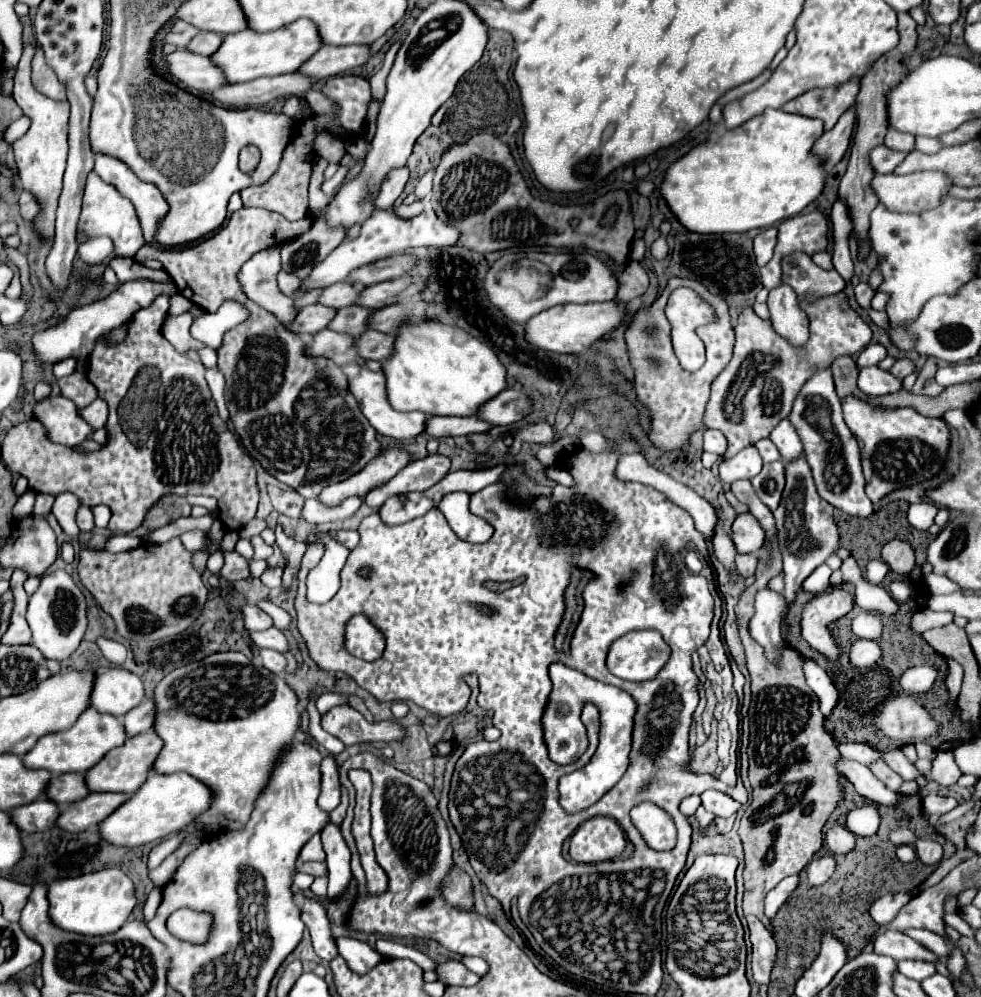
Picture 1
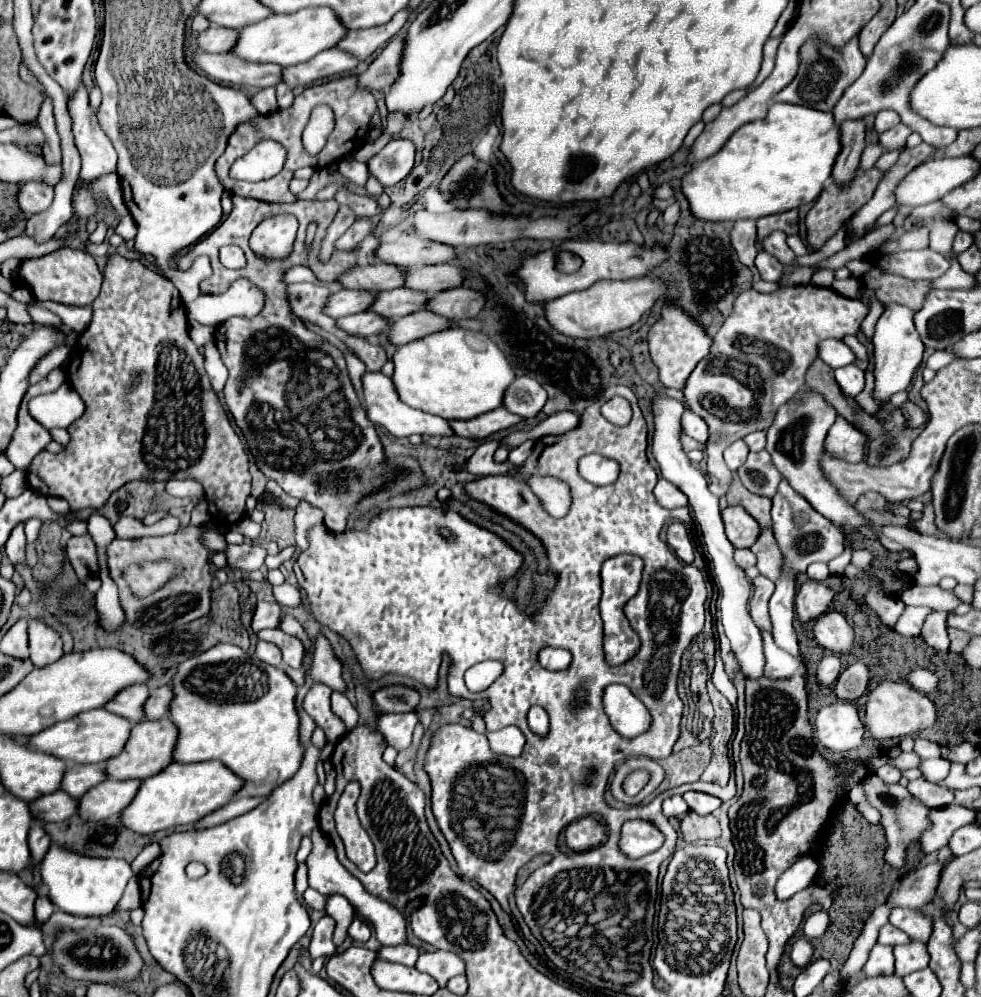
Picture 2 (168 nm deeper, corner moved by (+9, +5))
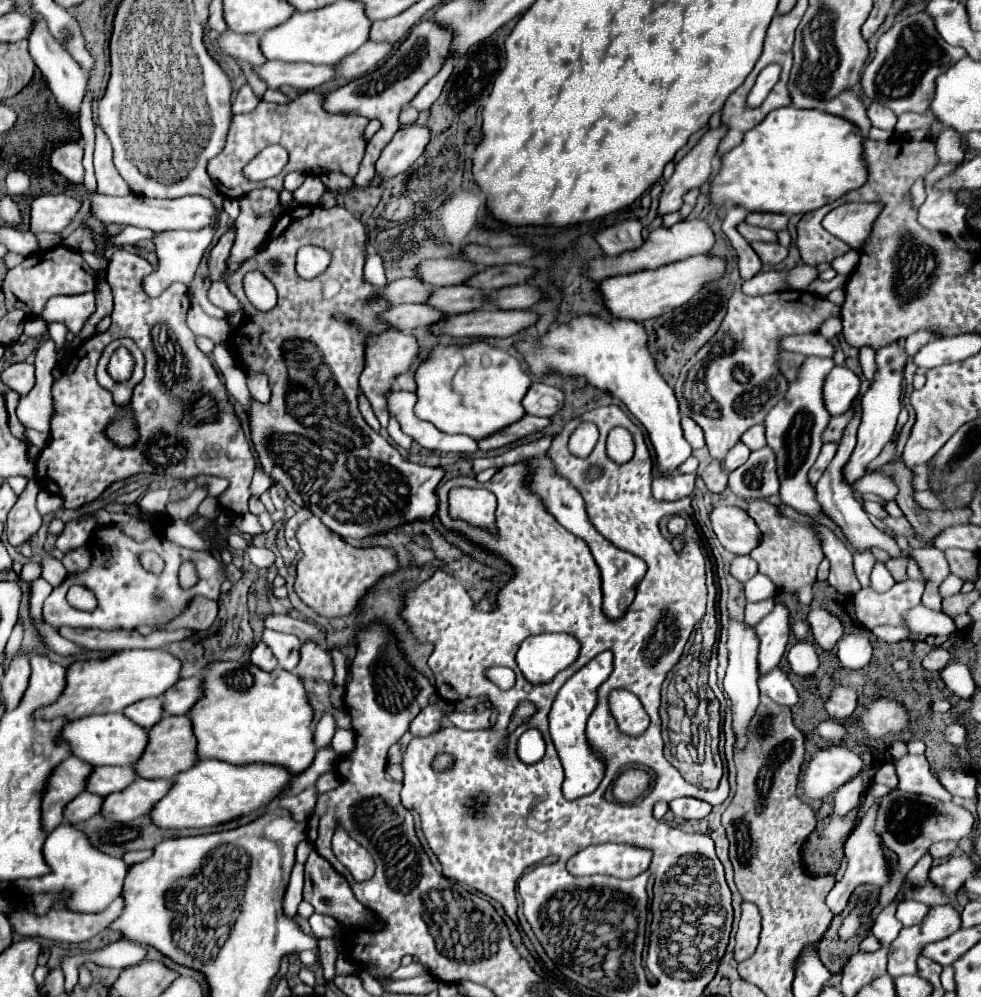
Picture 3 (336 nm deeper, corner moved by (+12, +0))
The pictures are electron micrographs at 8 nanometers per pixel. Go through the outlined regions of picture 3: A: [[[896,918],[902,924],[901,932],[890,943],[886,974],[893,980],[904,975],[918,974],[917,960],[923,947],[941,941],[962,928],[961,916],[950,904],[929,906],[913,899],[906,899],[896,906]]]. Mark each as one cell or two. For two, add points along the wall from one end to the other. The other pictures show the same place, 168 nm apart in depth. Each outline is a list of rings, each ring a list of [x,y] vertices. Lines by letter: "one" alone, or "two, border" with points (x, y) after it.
A: two, border (930, 906), (927, 915), (920, 923), (902, 928)

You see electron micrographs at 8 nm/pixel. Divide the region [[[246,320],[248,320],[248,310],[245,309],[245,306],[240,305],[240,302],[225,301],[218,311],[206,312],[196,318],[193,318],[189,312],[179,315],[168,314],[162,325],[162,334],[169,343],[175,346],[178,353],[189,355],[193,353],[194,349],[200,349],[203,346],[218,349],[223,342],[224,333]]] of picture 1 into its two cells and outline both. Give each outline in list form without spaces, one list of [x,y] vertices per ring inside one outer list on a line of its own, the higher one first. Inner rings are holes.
[[[225,301],[214,313],[204,313],[194,318],[190,334],[203,346],[218,349],[228,329],[248,320],[248,310],[240,302]]]
[[[189,312],[166,317],[162,325],[162,334],[169,343],[175,346],[178,353],[189,355],[194,349],[203,348],[203,345],[196,341],[190,334],[190,327],[194,318]]]

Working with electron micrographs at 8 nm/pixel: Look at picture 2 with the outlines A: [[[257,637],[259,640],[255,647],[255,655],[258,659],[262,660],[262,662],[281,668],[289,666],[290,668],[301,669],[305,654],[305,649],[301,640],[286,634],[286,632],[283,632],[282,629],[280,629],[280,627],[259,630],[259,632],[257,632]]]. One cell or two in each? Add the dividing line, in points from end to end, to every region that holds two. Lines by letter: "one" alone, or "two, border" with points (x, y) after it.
A: two, border (259, 640), (264, 639), (273, 643), (280, 650), (284, 665)

